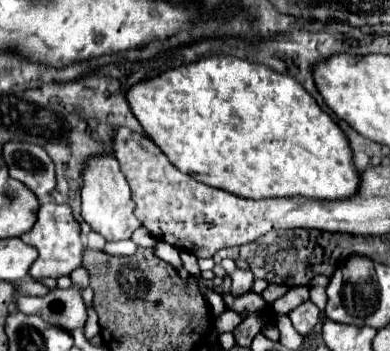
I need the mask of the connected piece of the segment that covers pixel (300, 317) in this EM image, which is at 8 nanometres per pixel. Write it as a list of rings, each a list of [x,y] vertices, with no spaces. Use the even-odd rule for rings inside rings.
[[[310,301],[298,305],[296,309],[292,309],[292,311],[288,313],[292,325],[294,325],[302,335],[310,335],[310,333],[312,333],[312,329],[314,329],[316,323],[318,323],[318,315],[320,315],[320,309],[313,303],[310,303]]]

